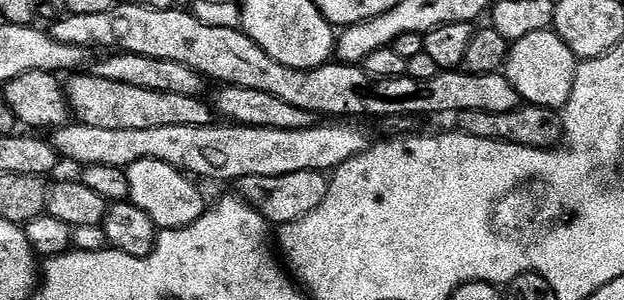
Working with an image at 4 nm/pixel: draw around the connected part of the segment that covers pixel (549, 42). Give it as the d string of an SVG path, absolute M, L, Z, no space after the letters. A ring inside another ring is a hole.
M546 29L515 41L510 55L506 57L504 74L527 105L562 110L574 92L578 66L579 61L563 40L552 30Z

